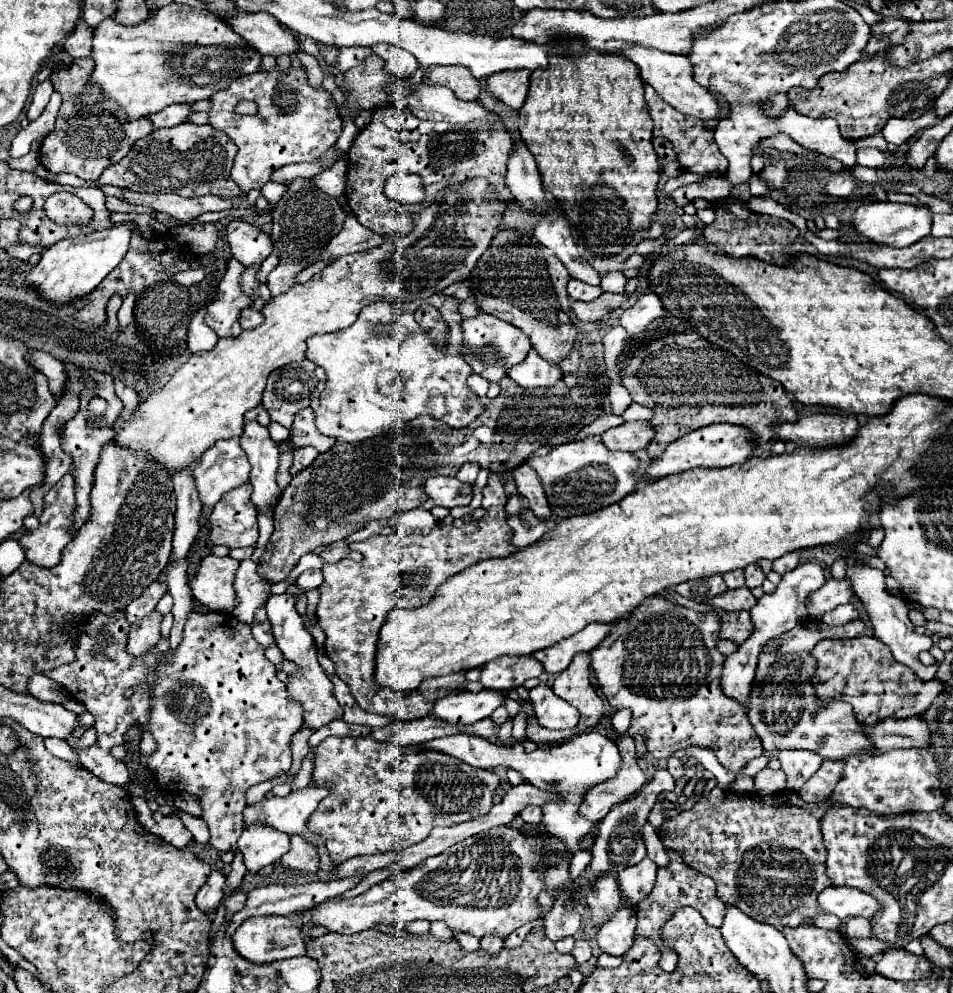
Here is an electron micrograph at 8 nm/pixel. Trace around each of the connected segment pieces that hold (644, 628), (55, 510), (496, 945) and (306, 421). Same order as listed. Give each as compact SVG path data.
M653 595L653 597L645 599L645 601L629 615L629 619L621 619L621 621L613 627L613 631L609 633L609 637L607 637L599 647L595 647L595 649L589 653L589 655L591 655L591 669L595 671L597 681L599 681L599 685L601 685L601 691L603 691L603 695L607 697L609 705L611 705L613 709L623 709L623 707L627 707L627 709L633 711L633 719L631 719L631 725L629 725L629 731L627 731L627 733L629 733L629 735L637 735L639 731L645 731L645 745L647 745L649 753L651 753L655 759L667 759L671 753L675 753L675 751L679 751L679 749L683 749L683 747L689 747L689 745L705 745L705 747L711 747L711 749L717 753L717 759L719 759L727 769L731 769L731 771L737 773L747 761L763 755L765 751L763 751L763 745L761 745L757 733L751 729L751 723L747 721L745 707L743 707L741 703L737 703L735 699L727 697L727 695L723 693L723 689L721 689L723 655L715 649L717 637L719 637L719 615L717 615L717 611L697 613L697 611L685 609L685 607L681 607L681 605L675 605L675 603L671 603L671 601L667 601L667 599L659 597L659 595Z
M67 473L55 487L49 489L49 493L45 497L45 511L39 517L41 525L37 529L25 531L23 537L19 539L19 543L25 547L27 561L33 561L39 567L53 567L55 563L61 561L63 547L75 537L75 533L71 533L73 521L75 521L75 517L73 517L75 507L77 507L77 501L75 501L75 479L73 479L73 475Z
M483 937L481 939L481 947L479 951L485 951L485 953L499 953L503 949L503 941L499 941L497 937Z
M309 407L295 415L293 429L291 429L291 441L297 447L311 445L319 453L323 453L323 451L327 451L335 445L335 437L327 437L327 435L319 433L319 429L315 427L315 411L309 409Z

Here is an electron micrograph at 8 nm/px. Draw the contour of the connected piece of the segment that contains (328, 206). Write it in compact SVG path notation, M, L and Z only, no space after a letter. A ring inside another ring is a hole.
M297 177L287 185L285 195L273 209L271 239L275 245L275 253L279 255L279 265L267 277L267 285L269 285L269 291L273 297L291 289L297 283L295 277L305 267L309 267L321 259L321 253L327 247L327 243L331 241L331 237L335 237L341 231L345 217L347 217L347 213L339 207L337 199L327 195L325 191L321 191L319 187L315 187L313 179Z

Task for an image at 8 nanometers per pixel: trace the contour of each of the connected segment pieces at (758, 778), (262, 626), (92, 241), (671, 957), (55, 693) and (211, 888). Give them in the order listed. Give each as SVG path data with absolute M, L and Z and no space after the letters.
M765 767L755 775L755 793L757 795L775 795L787 788L787 778L781 769Z
M265 621L265 623L253 623L253 637L257 643L261 643L263 647L271 647L275 645L275 637L271 633L271 623Z
M125 221L109 229L93 231L89 235L79 235L73 239L65 237L41 253L41 261L31 269L25 283L31 287L37 287L41 297L47 297L57 303L73 301L75 297L89 295L121 263L123 255L129 249L129 239L133 229L135 229L135 223Z
M659 945L661 947L661 961L659 961L659 967L663 971L673 971L675 965L677 965L677 953L673 949L667 949L665 945Z
M35 675L29 681L29 693L37 697L39 701L49 701L49 703L65 703L69 699L67 691L57 683L51 681L45 675Z
M213 871L195 897L195 903L201 909L201 913L209 915L209 911L217 909L221 897L223 897L223 889L225 889L225 875L219 871Z

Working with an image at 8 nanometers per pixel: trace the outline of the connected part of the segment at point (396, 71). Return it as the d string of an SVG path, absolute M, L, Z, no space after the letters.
M375 45L373 51L385 61L385 71L391 75L411 77L419 69L419 61L405 49L393 45Z

